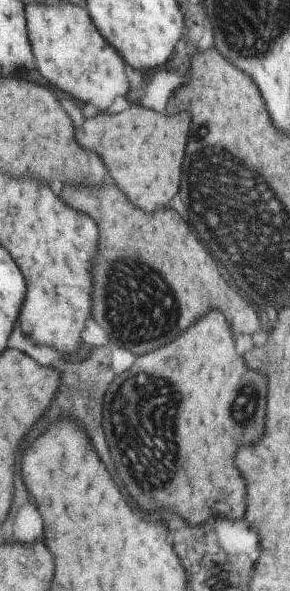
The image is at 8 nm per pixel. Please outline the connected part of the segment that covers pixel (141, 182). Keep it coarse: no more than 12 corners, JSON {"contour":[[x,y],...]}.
{"contour":[[131,106],[77,142],[133,206],[179,190],[191,116]]}

